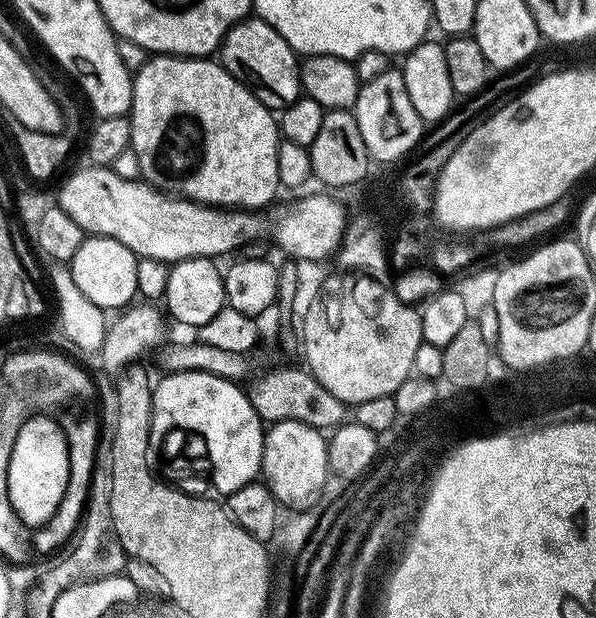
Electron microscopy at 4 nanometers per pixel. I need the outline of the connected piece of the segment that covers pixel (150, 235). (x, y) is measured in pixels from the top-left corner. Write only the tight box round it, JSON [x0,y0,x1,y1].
[57,166,270,262]

